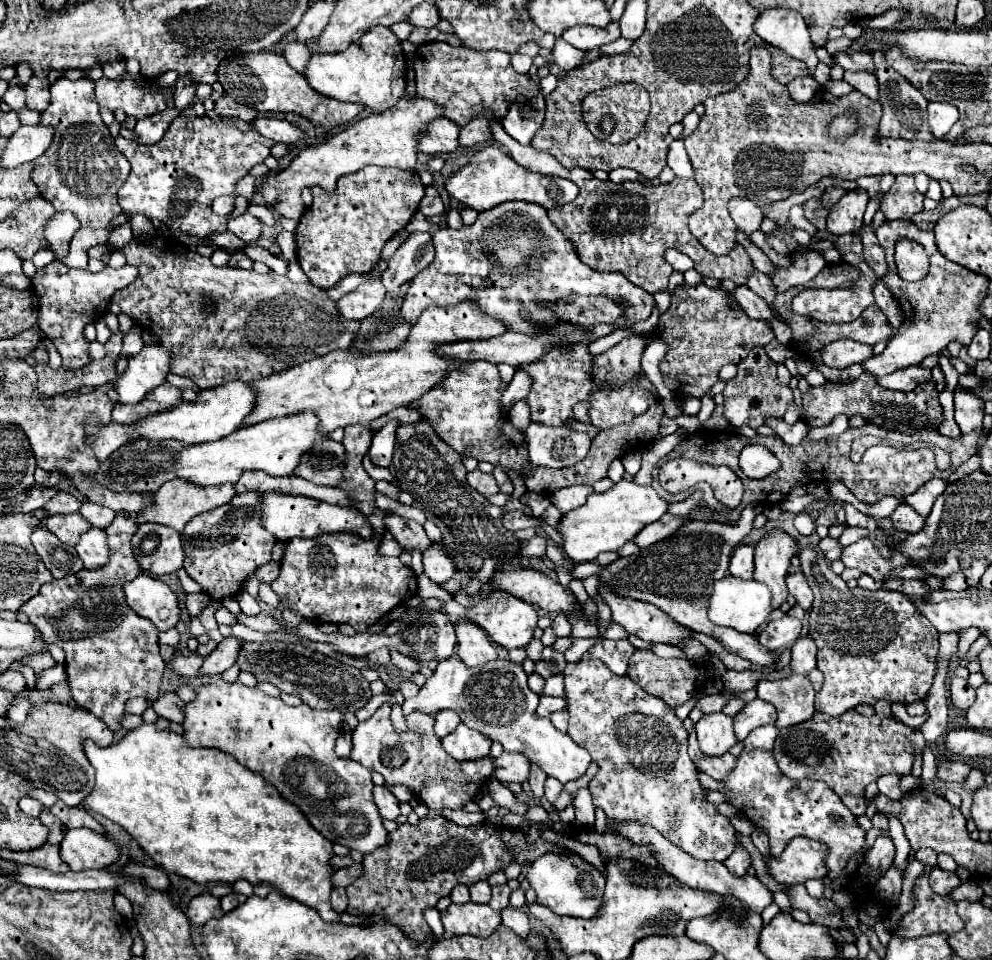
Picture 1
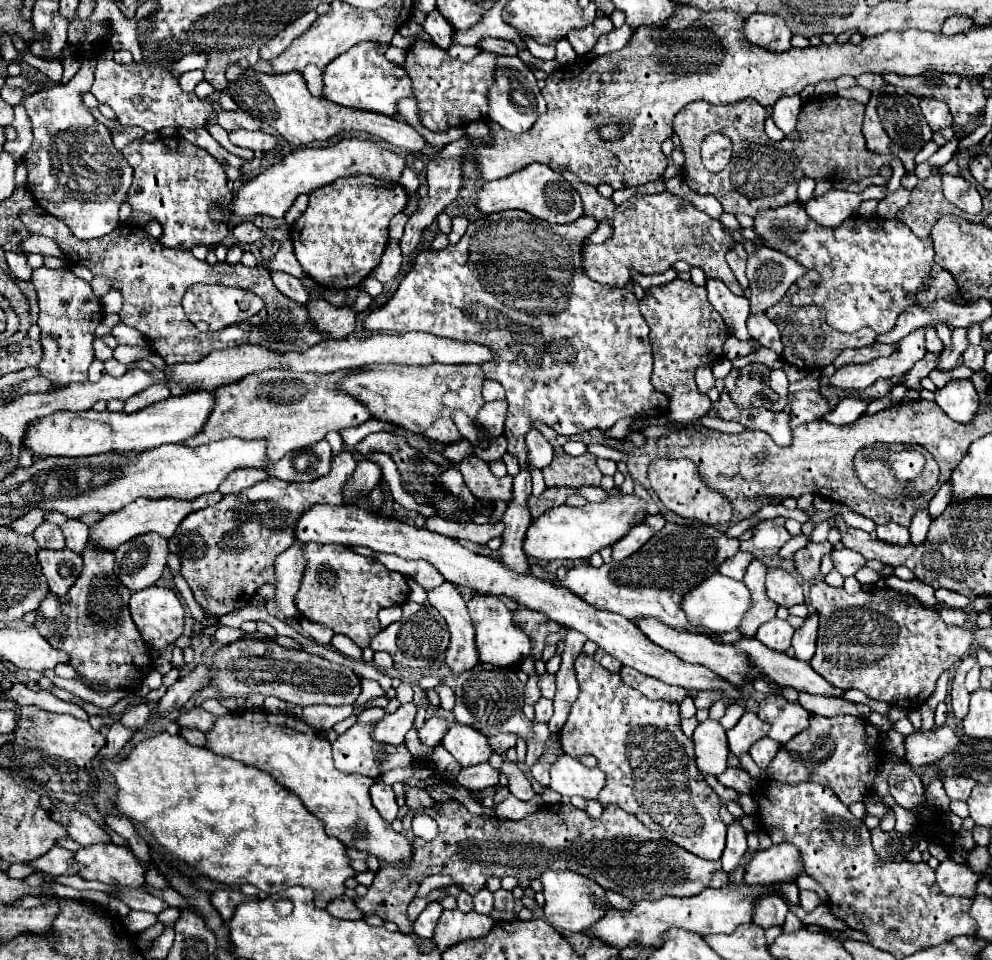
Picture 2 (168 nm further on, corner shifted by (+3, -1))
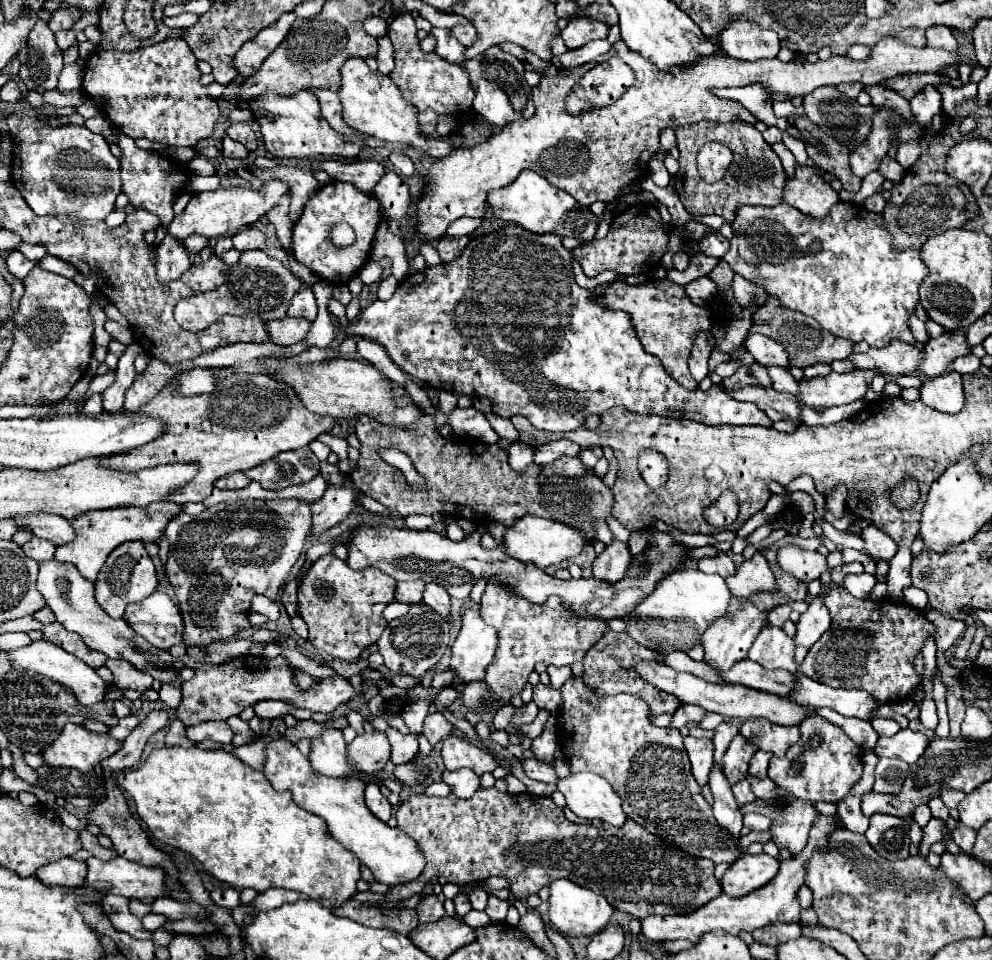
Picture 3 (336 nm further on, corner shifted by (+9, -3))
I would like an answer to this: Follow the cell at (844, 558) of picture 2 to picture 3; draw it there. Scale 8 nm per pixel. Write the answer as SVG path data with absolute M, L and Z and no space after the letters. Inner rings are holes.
M782 546L778 550L778 564L782 566L782 570L804 582L820 578L822 572L830 570L826 556L822 556L820 552L802 550L798 546Z

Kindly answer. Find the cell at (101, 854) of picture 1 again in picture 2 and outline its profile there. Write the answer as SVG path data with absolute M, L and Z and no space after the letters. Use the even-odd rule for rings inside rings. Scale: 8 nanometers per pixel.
M84 846L74 854L74 858L86 866L80 872L84 880L98 880L104 884L120 884L128 888L138 888L144 884L146 866L140 864L126 846Z

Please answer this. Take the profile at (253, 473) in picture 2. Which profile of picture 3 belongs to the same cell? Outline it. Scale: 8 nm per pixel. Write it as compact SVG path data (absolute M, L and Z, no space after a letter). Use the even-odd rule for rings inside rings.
M234 472L234 474L228 474L214 482L214 486L220 490L236 490L236 488L244 488L248 484L250 484L250 478L244 472Z

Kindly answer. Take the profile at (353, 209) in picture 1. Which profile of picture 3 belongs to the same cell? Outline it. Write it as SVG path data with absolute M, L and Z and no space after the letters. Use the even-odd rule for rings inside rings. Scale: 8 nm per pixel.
M332 180L332 182L328 182L316 190L316 194L306 202L302 216L294 224L292 254L300 264L310 268L320 280L324 280L332 286L348 284L360 272L360 268L368 262L372 242L374 242L374 234L378 230L380 220L382 220L380 202L372 194L358 190L350 182ZM342 220L352 226L356 240L350 246L338 248L330 240L330 230L334 224L338 224Z

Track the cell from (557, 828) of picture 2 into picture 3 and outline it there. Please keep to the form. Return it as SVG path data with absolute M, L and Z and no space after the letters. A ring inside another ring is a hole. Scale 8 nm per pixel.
M494 786L480 788L472 798L462 800L454 794L440 798L440 796L426 796L426 794L412 794L408 800L402 802L400 810L396 812L398 828L406 832L412 840L416 840L418 850L422 850L426 858L424 872L406 884L390 886L384 894L386 902L374 904L376 908L394 910L402 908L402 902L408 900L412 894L422 892L424 886L434 878L442 876L450 884L464 886L468 882L480 882L490 876L502 876L510 882L510 892L526 900L530 894L536 894L542 886L548 886L552 880L568 878L570 882L590 888L602 894L610 906L628 912L634 918L646 918L650 914L686 914L722 892L718 880L714 878L714 864L704 858L690 856L680 848L656 838L646 828L636 824L634 820L626 820L622 828L614 828L612 824L576 824L564 816L564 810L558 808L550 798L542 798L536 794L502 794Z

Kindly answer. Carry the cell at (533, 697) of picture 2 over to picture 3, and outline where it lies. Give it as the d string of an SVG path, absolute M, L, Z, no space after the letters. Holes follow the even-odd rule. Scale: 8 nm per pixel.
M507 704L499 709L493 720L495 729L505 730L515 711L516 709L511 704Z

